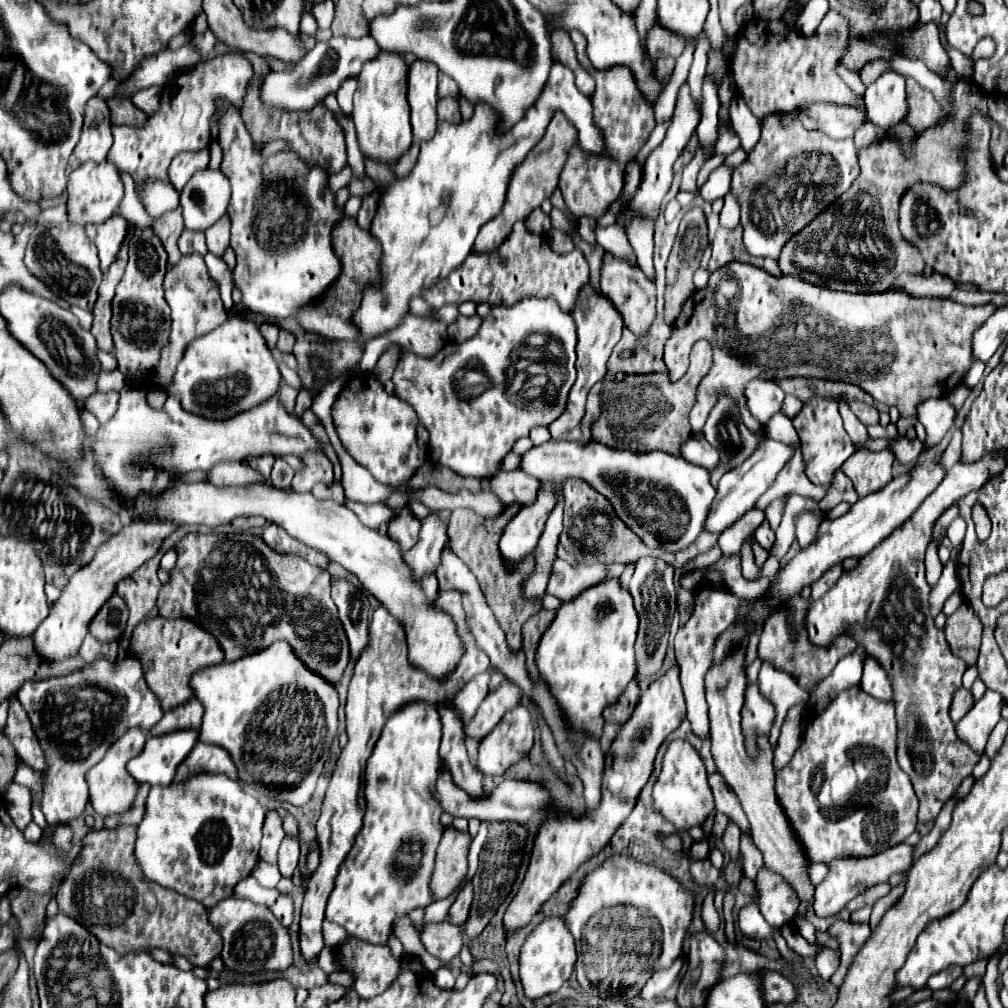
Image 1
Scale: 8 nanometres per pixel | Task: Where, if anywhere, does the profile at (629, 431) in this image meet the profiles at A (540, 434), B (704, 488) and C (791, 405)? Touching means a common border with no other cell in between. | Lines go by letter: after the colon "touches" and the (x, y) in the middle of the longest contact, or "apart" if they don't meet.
A: apart
B: touches (635, 452)
C: apart

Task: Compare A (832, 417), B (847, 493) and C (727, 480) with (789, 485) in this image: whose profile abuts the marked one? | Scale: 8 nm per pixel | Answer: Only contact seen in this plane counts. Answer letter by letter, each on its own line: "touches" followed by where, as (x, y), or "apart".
A: touches (806, 473)
B: touches (825, 493)
C: touches (776, 477)

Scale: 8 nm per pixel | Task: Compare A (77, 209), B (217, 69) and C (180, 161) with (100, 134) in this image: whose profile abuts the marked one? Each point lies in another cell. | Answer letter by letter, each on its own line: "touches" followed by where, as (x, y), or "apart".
A: touches (93, 161)
B: touches (112, 141)
C: apart

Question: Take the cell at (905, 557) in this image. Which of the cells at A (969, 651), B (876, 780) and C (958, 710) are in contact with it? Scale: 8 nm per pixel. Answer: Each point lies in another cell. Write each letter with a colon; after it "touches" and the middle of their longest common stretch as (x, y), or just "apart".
A: touches (952, 648)
B: touches (899, 763)
C: touches (951, 704)

